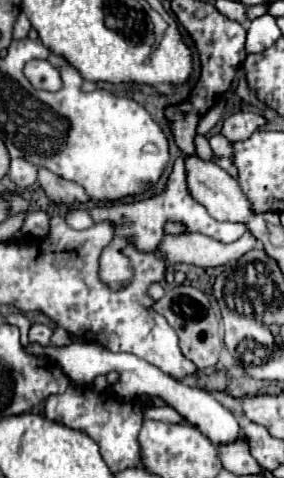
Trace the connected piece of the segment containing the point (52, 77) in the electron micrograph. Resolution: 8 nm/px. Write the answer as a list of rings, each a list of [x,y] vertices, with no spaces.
[[[32,60],[25,65],[23,72],[39,90],[55,92],[63,86],[57,68],[53,68],[47,60]]]

